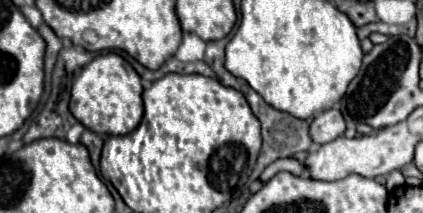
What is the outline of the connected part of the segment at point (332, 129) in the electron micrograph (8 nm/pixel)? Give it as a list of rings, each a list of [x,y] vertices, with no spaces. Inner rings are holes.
[[[336,108],[318,112],[310,124],[310,136],[316,144],[326,144],[336,140],[338,136],[344,134],[344,130],[346,130],[346,124],[344,124],[342,112]]]

